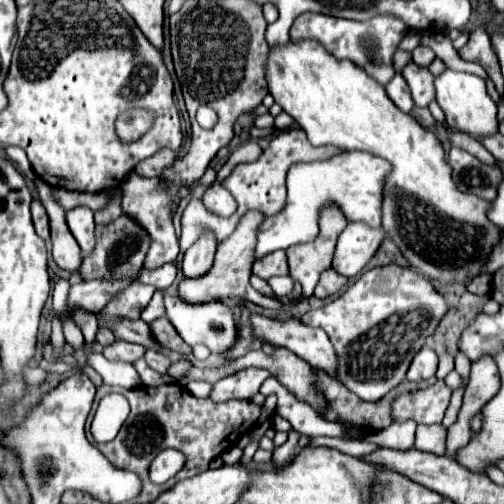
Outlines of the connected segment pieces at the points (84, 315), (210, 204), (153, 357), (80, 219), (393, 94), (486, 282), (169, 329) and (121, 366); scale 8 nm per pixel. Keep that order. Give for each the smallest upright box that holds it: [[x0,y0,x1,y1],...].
[[73,308,97,346],[205,180,235,216],[143,350,171,374],[67,206,95,254],[385,74,413,112],[469,274,492,295],[151,316,191,354],[87,352,141,388]]

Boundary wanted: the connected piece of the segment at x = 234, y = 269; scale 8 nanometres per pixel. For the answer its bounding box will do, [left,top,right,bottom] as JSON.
[177,210,281,310]

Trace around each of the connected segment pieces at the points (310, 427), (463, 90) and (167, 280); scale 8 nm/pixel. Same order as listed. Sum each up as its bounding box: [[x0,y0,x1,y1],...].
[[275,386,349,438],[435,70,499,136],[131,262,177,290]]

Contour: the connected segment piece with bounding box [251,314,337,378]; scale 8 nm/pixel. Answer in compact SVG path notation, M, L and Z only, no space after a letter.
M253 314L251 320L253 320L253 330L255 330L255 334L257 334L259 340L269 340L271 344L285 346L285 348L293 350L297 356L301 356L303 360L307 360L313 368L323 370L331 378L337 376L337 354L335 354L333 344L329 342L327 334L321 328L307 326L301 318L277 320L277 318L269 318L269 316L263 316L263 314Z

